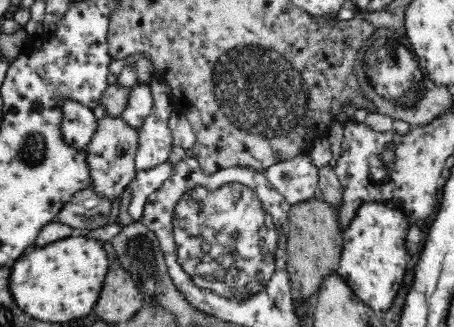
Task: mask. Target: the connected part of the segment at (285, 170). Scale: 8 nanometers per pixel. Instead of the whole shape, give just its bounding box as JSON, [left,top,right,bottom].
[265,153,319,204]

